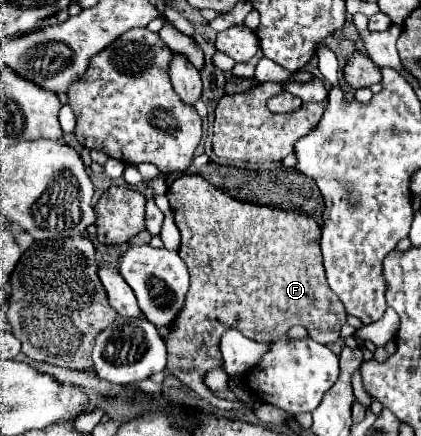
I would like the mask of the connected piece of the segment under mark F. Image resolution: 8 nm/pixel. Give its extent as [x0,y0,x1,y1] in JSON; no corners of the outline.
[165,175,347,411]

